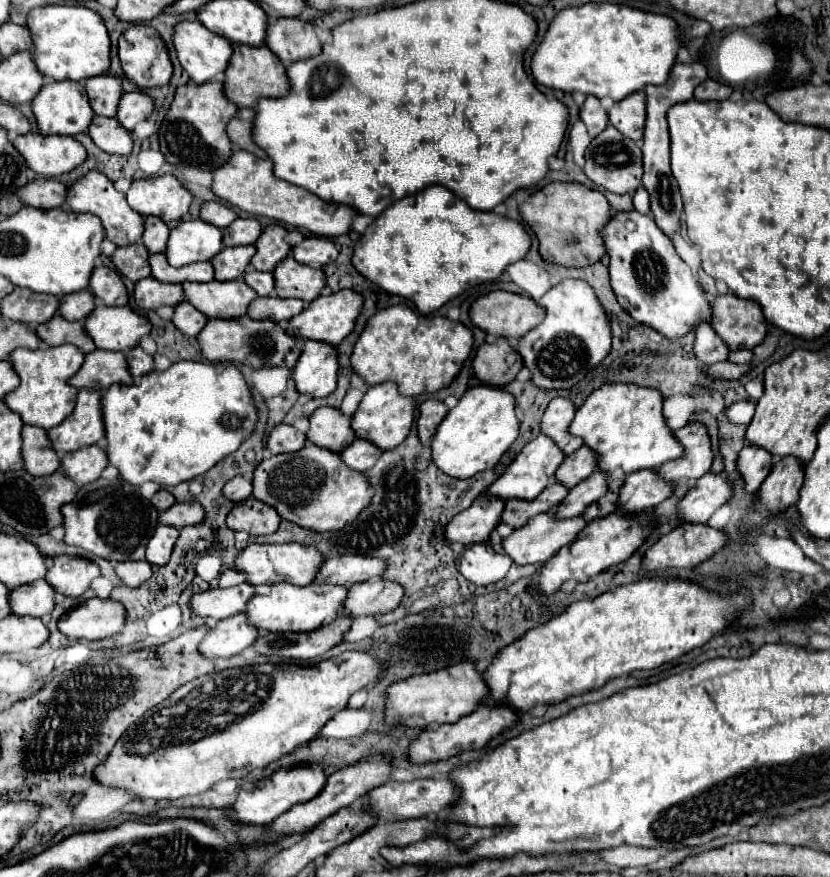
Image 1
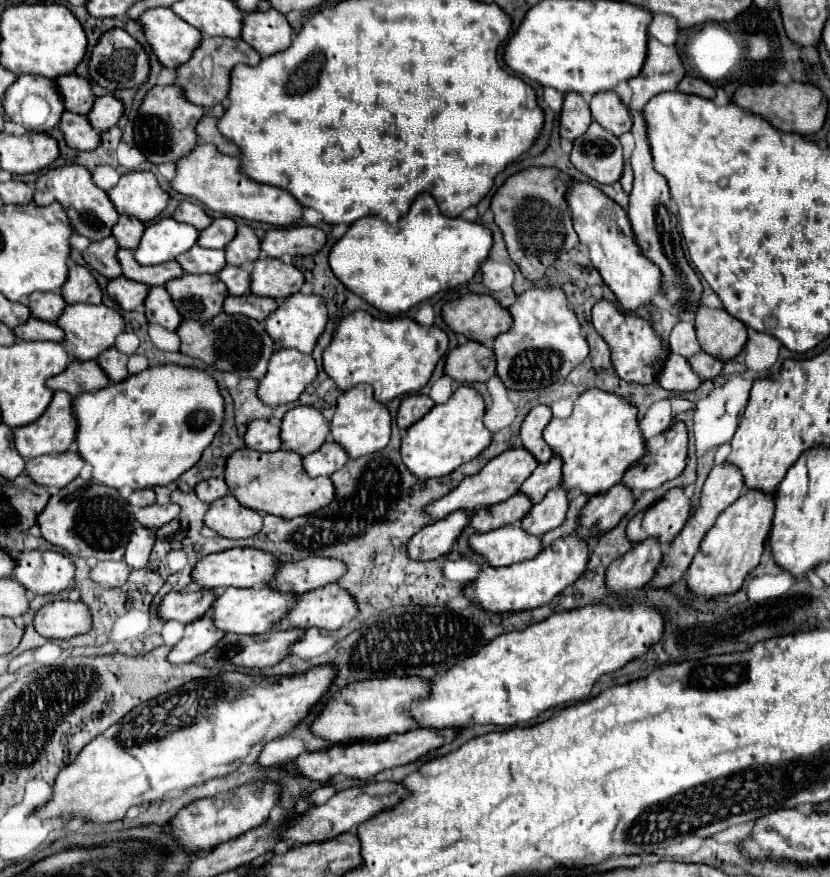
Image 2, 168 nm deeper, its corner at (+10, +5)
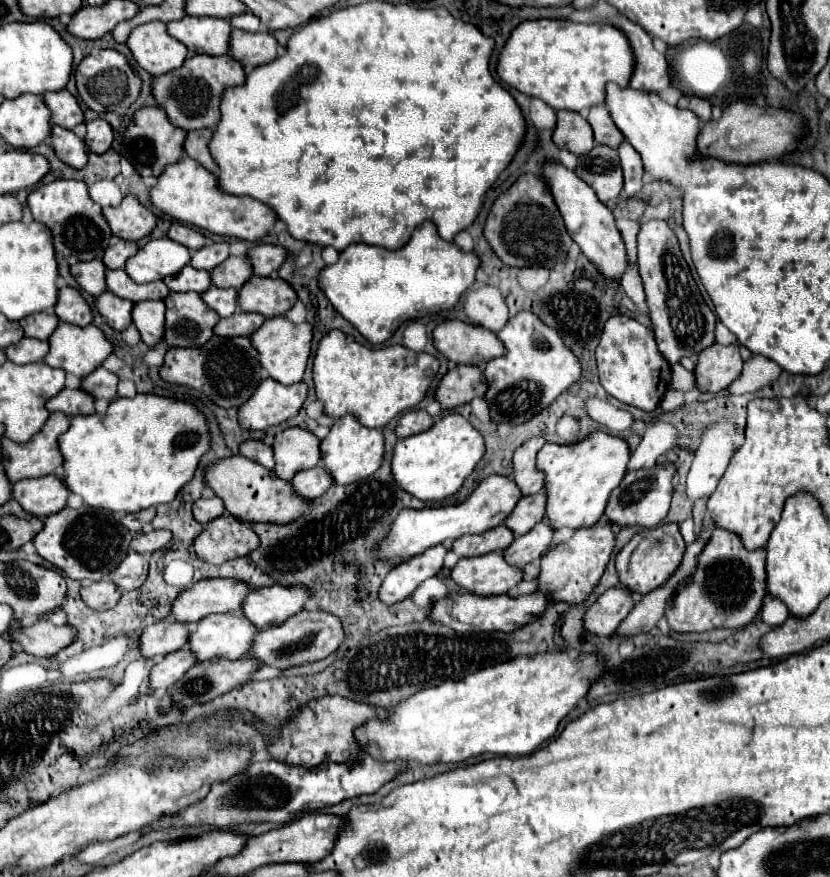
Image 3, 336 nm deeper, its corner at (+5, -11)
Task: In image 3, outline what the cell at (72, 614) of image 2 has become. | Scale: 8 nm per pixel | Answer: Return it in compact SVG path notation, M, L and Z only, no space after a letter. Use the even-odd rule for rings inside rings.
M39 618L33 626L17 628L15 632L11 632L11 640L21 642L21 648L27 654L33 654L39 658L55 656L59 650L73 644L75 638L77 638L77 630L73 626L69 624L55 626L47 618ZM43 652L53 652L53 654L43 654Z

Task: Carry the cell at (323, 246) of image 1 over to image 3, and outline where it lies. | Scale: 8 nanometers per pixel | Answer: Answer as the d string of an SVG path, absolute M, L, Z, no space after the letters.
M271 244L255 246L247 254L253 264L253 272L257 276L271 276L275 270L281 268L281 264L287 258L287 250L283 246L271 246Z

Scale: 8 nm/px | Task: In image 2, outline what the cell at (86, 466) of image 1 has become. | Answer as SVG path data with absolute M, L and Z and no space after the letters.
M70 450L70 452L62 452L62 454L40 456L40 458L28 460L24 474L30 476L36 484L40 484L44 488L60 490L80 474L82 466L84 466L84 462L80 460L80 454Z

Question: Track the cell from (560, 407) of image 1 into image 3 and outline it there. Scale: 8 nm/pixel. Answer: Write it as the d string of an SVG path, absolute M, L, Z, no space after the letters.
M535 436L535 438L527 440L525 444L521 444L515 450L515 456L513 456L513 468L515 468L513 480L521 488L523 496L535 494L545 486L545 476L537 468L537 452L541 450L543 444L545 444L545 438Z

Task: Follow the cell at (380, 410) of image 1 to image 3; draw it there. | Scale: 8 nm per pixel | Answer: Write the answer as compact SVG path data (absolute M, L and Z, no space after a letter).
M347 414L335 420L329 436L321 442L321 454L323 466L331 472L335 484L351 484L373 474L381 466L385 456L385 438L379 428L367 428L357 420L357 416Z

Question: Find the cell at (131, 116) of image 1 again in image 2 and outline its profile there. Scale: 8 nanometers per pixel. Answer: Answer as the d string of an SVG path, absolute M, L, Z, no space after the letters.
M106 94L106 96L100 96L94 100L94 106L92 106L92 112L88 112L88 120L92 124L94 130L98 132L106 132L108 128L116 126L118 118L124 114L124 104L114 98L112 94Z

